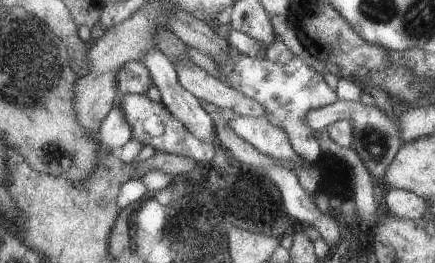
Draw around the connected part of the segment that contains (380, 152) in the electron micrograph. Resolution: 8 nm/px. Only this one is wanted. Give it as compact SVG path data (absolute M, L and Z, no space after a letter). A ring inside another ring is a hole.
M339 100L335 104L328 104L323 108L314 108L306 114L306 120L310 124L310 128L316 131L325 130L330 124L338 121L350 121L353 129L352 149L356 151L356 155L360 157L364 167L368 170L368 174L377 184L383 181L383 176L388 164L392 162L392 158L398 152L400 144L400 126L396 120L396 112L393 111L393 118L386 116L392 110L387 109L382 104L375 106L366 106L361 102L352 102Z

